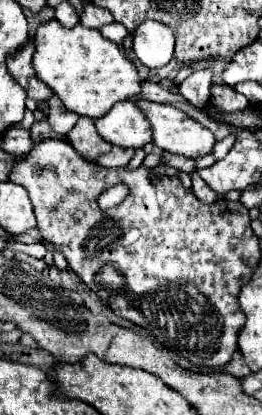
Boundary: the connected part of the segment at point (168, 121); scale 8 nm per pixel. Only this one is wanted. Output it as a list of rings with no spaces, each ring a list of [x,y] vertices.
[[[137,99],[137,103],[147,113],[147,119],[153,123],[153,143],[157,147],[161,147],[163,151],[169,151],[173,155],[183,155],[183,157],[189,157],[189,159],[199,159],[203,155],[213,153],[213,147],[217,143],[213,133],[207,127],[203,127],[201,123],[197,123],[195,119],[191,119],[181,109],[177,109],[173,105],[151,103],[151,101],[145,101],[145,99]]]

